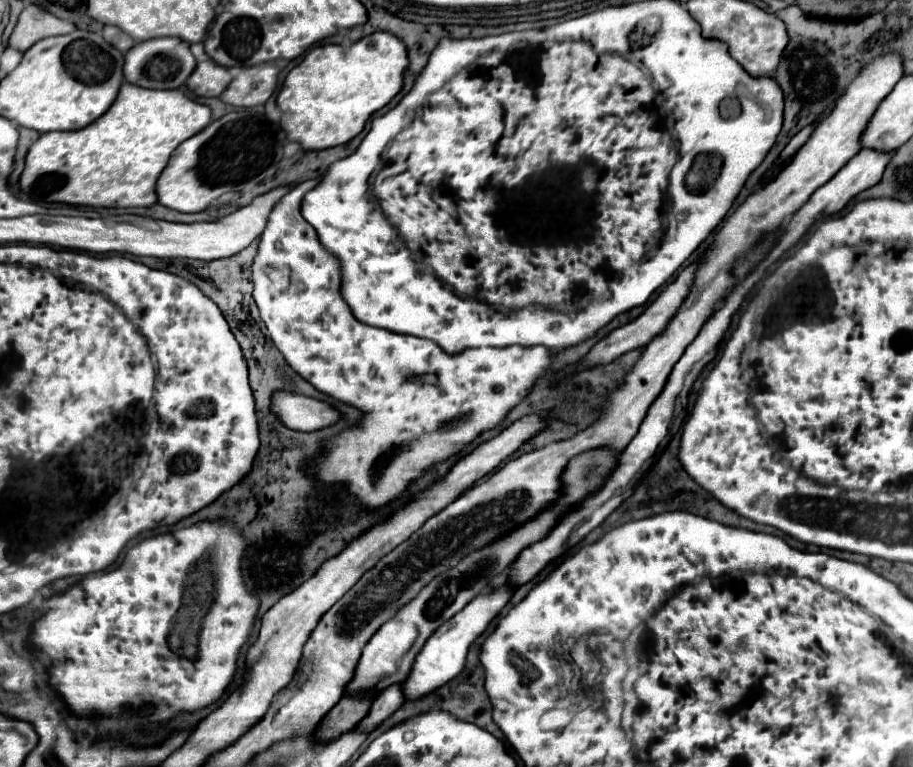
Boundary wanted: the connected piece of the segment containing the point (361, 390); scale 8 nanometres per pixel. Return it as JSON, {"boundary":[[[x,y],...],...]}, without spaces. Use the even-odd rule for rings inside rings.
{"boundary":[[[317,181],[299,183],[271,211],[253,261],[253,299],[267,325],[271,341],[297,373],[321,393],[367,413],[359,429],[345,431],[325,443],[325,451],[313,467],[313,473],[325,483],[347,483],[357,501],[375,509],[395,499],[397,493],[401,493],[409,481],[423,475],[429,465],[461,451],[479,433],[497,427],[527,395],[535,379],[543,375],[553,353],[541,345],[513,345],[503,349],[465,349],[463,353],[447,355],[433,341],[359,323],[341,297],[337,259],[321,247],[315,229],[301,217],[299,211],[303,195],[315,183]]]}

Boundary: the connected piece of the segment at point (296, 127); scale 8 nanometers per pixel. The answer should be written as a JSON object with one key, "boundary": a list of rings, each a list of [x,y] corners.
{"boundary":[[[377,31],[369,37],[357,41],[351,49],[341,49],[339,45],[321,45],[311,49],[305,59],[295,65],[277,95],[277,107],[283,111],[281,129],[285,131],[289,141],[301,143],[305,151],[313,149],[327,149],[341,143],[347,143],[355,135],[359,135],[367,123],[367,119],[383,109],[403,85],[403,71],[407,67],[407,49],[405,45],[391,33]]]}

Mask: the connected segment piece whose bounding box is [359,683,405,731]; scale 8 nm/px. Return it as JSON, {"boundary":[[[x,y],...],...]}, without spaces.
{"boundary":[[[403,683],[389,685],[387,689],[383,689],[383,693],[379,693],[379,697],[373,701],[373,705],[369,709],[369,715],[363,719],[363,721],[367,721],[367,725],[359,725],[359,729],[373,731],[383,719],[387,719],[395,709],[399,709],[399,705],[403,701],[405,701]]]}

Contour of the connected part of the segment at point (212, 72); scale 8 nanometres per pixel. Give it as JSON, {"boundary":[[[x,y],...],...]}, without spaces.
{"boundary":[[[201,61],[195,65],[195,73],[187,79],[187,89],[199,97],[217,97],[233,77],[215,61]]]}

